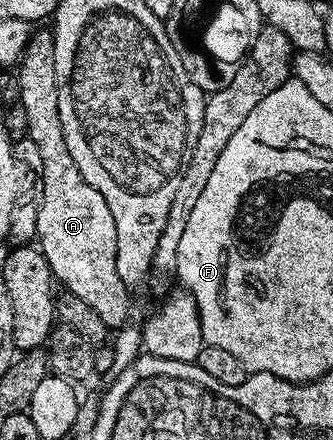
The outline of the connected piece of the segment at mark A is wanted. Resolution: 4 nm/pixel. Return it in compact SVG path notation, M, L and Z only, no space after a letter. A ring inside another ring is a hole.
M36 28L17 62L27 136L37 143L37 155L41 155L38 172L43 176L43 202L37 205L37 245L49 263L52 278L58 284L60 281L66 292L89 303L108 330L118 331L128 324L131 297L127 294L128 282L117 275L117 227L113 211L109 211L109 203L105 203L105 195L101 195L101 191L97 191L97 187L90 185L85 175L77 171L77 163L73 163L73 155L69 155L61 111L57 107L59 92L53 59L54 42L55 35L50 28Z

